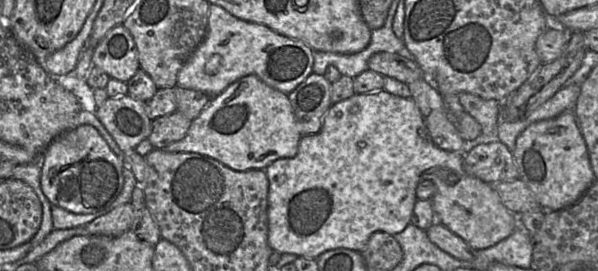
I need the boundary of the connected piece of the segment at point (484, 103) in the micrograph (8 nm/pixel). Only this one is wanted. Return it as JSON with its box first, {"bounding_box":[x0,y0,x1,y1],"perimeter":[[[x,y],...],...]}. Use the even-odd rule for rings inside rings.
{"bounding_box":[459,92,501,136],"perimeter":[[[468,92],[460,93],[459,99],[464,110],[481,125],[481,135],[497,136],[497,125],[501,109],[499,101],[486,100]]]}

